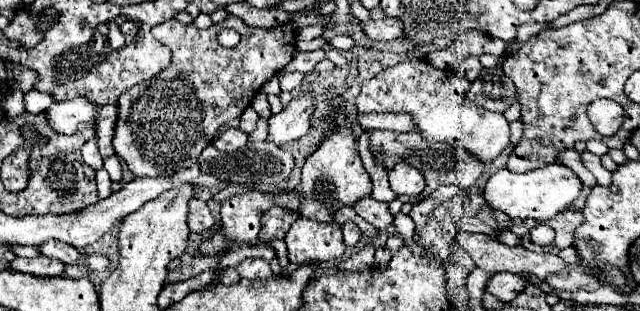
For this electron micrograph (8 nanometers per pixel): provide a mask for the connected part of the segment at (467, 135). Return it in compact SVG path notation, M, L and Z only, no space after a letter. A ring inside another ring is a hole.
M424 60L400 62L392 68L386 68L384 72L380 72L378 76L374 76L372 80L368 80L362 86L362 90L356 98L356 108L362 114L368 114L368 112L408 112L408 114L414 116L414 124L416 124L416 128L418 128L418 132L422 134L424 140L428 140L428 142L432 142L432 140L448 142L454 148L470 150L470 152L478 154L480 160L490 162L498 154L502 154L506 150L506 146L510 144L510 124L508 124L508 120L504 118L502 112L490 112L482 106L472 104L466 98L466 90L462 88L462 84L458 86L456 76L462 76L462 72L460 70L438 70L438 68L430 66Z

